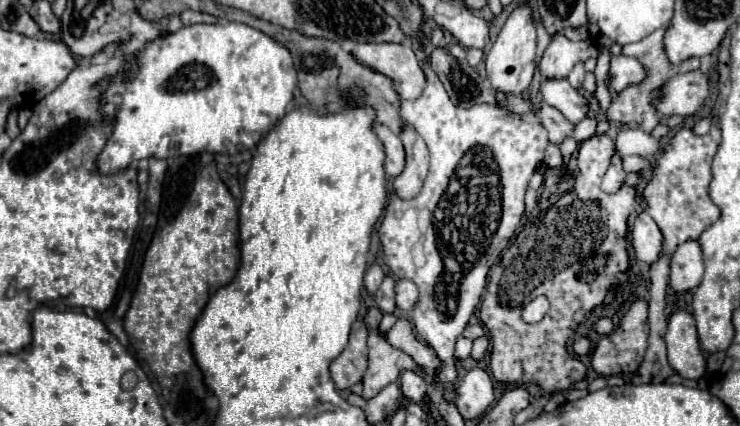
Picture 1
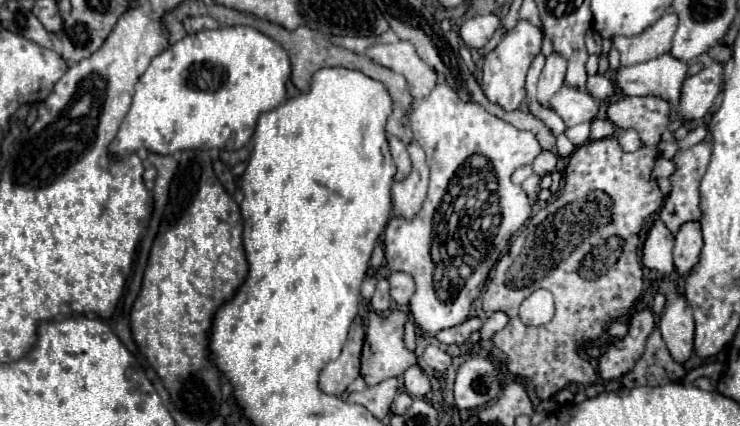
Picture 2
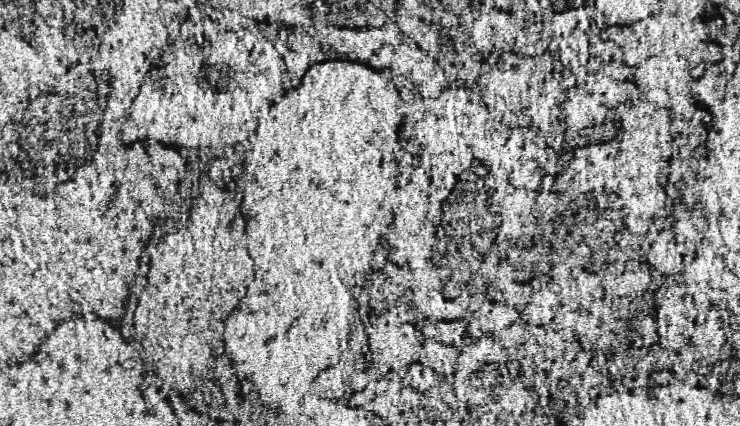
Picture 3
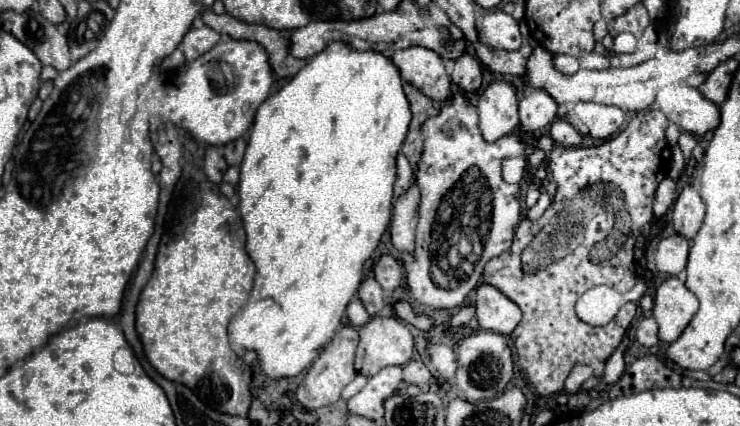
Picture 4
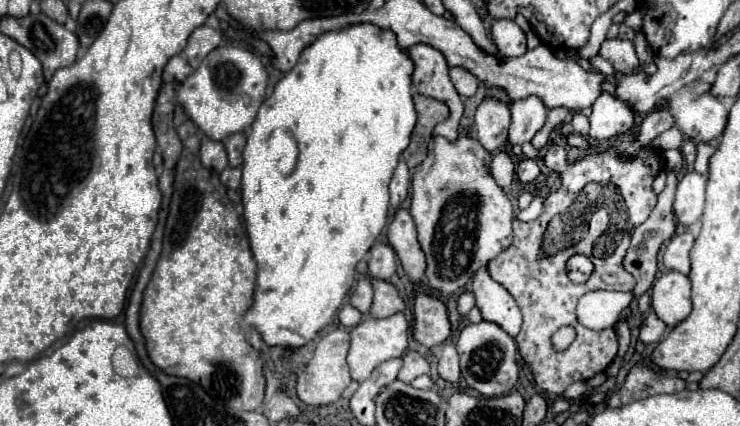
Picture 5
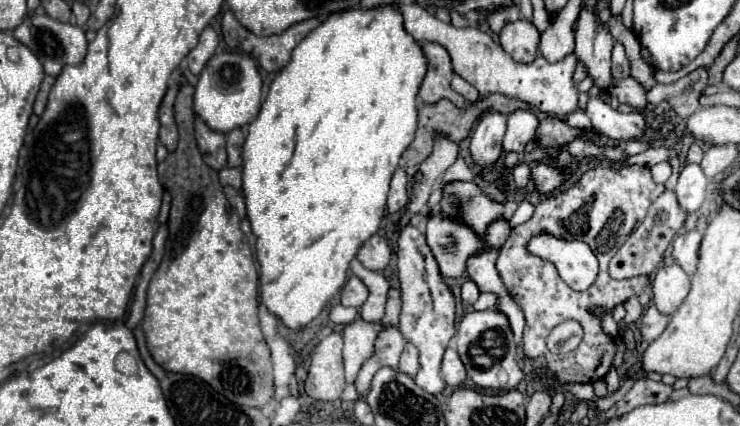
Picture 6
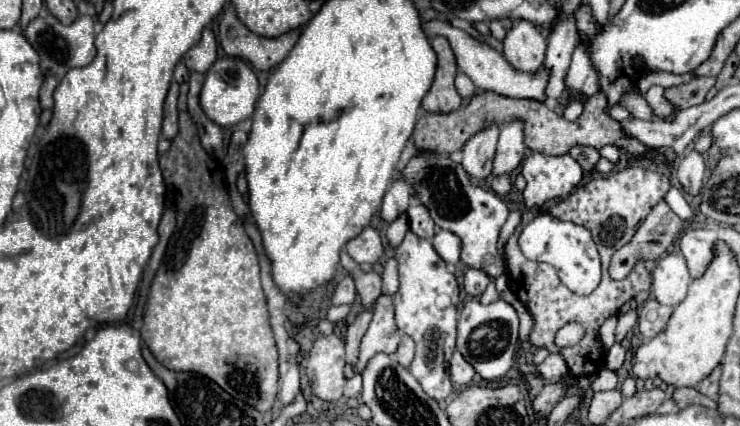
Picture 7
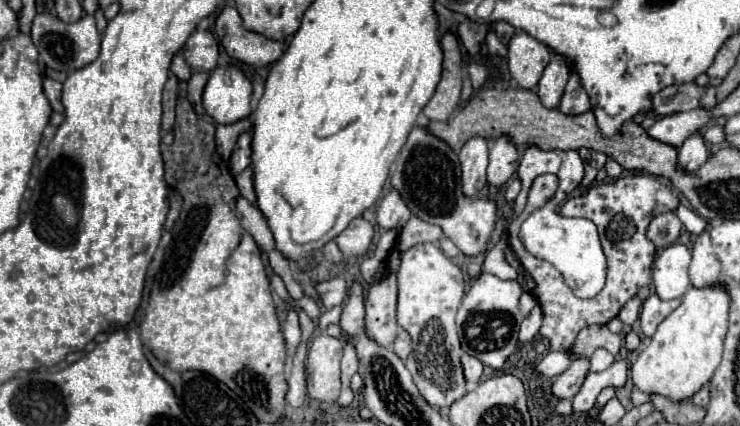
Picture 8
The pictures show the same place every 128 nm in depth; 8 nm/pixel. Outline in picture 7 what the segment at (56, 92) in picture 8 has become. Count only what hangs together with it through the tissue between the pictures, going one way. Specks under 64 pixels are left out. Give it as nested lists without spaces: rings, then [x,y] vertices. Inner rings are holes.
[[[48,76],[48,78],[44,80],[44,84],[42,84],[42,88],[40,88],[40,104],[42,104],[42,108],[54,108],[54,98],[52,98],[52,94],[54,94],[56,86],[58,86],[58,80],[56,80],[54,76]]]

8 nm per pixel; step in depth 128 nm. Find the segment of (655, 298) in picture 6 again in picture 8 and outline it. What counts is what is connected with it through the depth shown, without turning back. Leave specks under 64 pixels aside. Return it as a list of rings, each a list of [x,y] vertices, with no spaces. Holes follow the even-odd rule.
[[[674,242],[664,248],[652,266],[652,280],[656,294],[664,300],[682,298],[690,288],[688,266],[692,260],[692,252],[686,244]]]

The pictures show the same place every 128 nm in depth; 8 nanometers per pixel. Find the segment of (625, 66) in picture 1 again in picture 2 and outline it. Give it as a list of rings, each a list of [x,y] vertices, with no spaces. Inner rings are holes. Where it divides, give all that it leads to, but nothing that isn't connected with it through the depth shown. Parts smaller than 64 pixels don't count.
[[[670,52],[628,68],[620,68],[616,74],[618,88],[628,96],[656,96],[670,102],[672,116],[678,118],[682,82],[686,78],[688,64],[670,56]]]

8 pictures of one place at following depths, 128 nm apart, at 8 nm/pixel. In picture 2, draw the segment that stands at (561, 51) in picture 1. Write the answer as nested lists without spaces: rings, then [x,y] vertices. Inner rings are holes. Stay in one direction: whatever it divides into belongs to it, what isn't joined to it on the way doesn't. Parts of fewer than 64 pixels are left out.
[[[552,52],[546,58],[546,66],[544,66],[544,70],[540,74],[540,80],[538,80],[538,102],[544,108],[550,108],[550,98],[564,84],[564,76],[566,76],[566,62],[560,54]]]

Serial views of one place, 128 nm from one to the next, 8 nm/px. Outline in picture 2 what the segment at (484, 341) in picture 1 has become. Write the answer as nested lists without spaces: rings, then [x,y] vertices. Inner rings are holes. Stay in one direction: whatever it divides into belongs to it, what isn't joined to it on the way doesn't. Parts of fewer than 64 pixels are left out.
[[[492,312],[490,316],[484,318],[484,324],[480,328],[480,336],[486,340],[486,338],[492,338],[498,330],[502,330],[506,324],[508,324],[508,316],[504,312]]]

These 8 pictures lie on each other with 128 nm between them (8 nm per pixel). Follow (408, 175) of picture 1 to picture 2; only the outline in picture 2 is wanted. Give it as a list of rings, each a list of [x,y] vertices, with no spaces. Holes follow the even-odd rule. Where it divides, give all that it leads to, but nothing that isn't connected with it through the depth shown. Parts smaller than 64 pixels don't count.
[[[412,142],[408,144],[408,152],[412,160],[412,172],[408,178],[404,178],[404,182],[392,184],[394,214],[400,214],[404,220],[416,218],[428,192],[428,164],[424,150],[416,142]]]

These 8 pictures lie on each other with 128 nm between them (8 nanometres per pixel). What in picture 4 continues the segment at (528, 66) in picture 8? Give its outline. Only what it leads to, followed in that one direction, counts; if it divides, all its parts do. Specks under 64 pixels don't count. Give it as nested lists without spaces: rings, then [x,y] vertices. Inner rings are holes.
[[[504,10],[488,12],[478,32],[480,32],[480,40],[492,48],[512,52],[522,46],[522,34],[518,30],[518,22]]]

